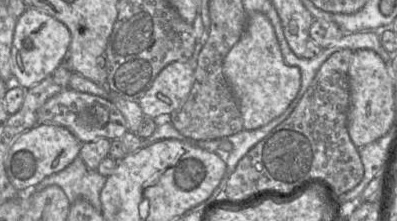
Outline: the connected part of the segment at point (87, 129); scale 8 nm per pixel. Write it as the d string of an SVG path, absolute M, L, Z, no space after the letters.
M73 89L56 94L39 108L36 125L40 124L65 127L82 143L100 138L121 139L129 131L124 116L110 99Z

